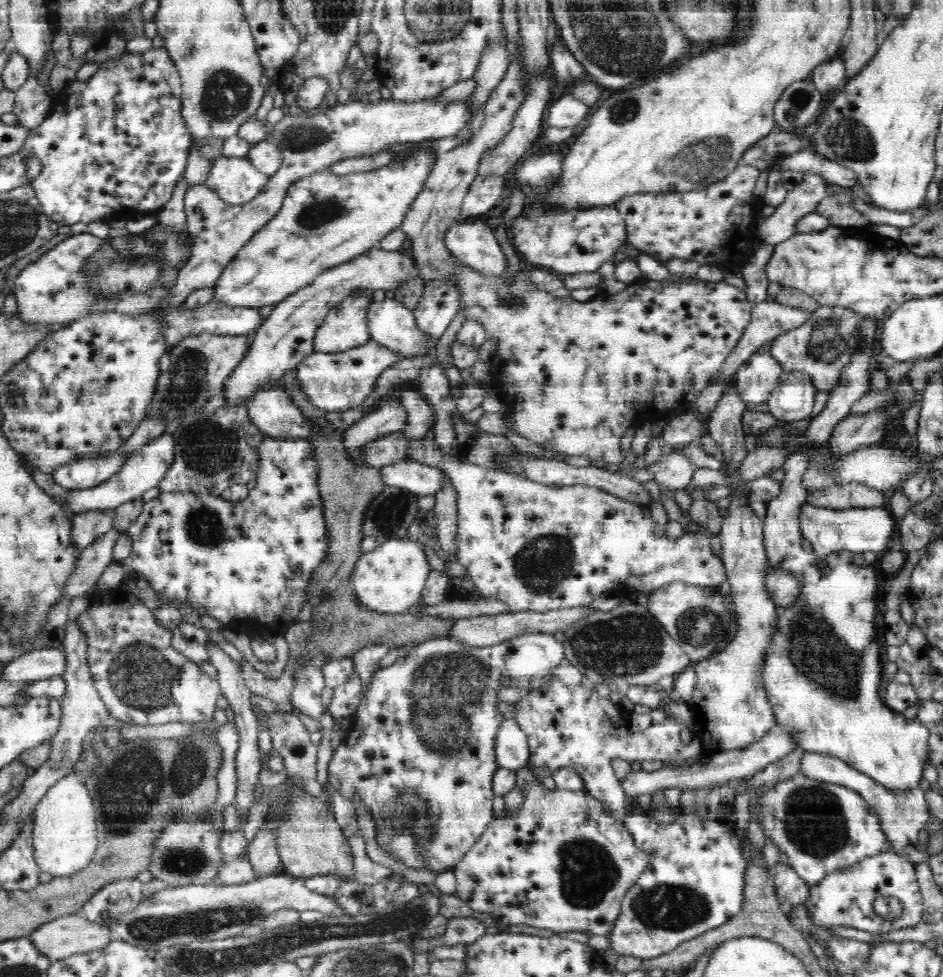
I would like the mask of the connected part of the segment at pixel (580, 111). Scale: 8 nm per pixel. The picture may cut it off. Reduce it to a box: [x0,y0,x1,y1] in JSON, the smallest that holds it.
[546,92,590,128]

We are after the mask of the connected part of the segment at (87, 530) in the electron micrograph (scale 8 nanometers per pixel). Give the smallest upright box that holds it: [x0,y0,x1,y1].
[72,509,114,555]

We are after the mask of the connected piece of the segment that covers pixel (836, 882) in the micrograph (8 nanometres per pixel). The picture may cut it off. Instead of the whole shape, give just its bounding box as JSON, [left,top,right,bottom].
[804,851,923,933]

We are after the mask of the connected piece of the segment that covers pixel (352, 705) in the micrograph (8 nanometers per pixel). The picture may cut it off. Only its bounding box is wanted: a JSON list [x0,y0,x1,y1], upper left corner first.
[328,671,363,718]

